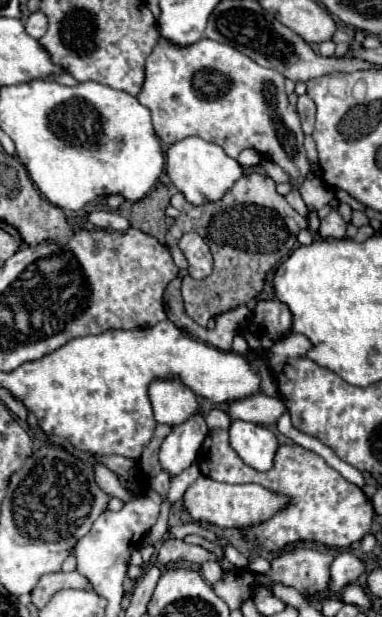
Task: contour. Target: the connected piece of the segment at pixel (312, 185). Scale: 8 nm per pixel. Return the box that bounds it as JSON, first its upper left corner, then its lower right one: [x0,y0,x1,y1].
[300,176,334,210]

